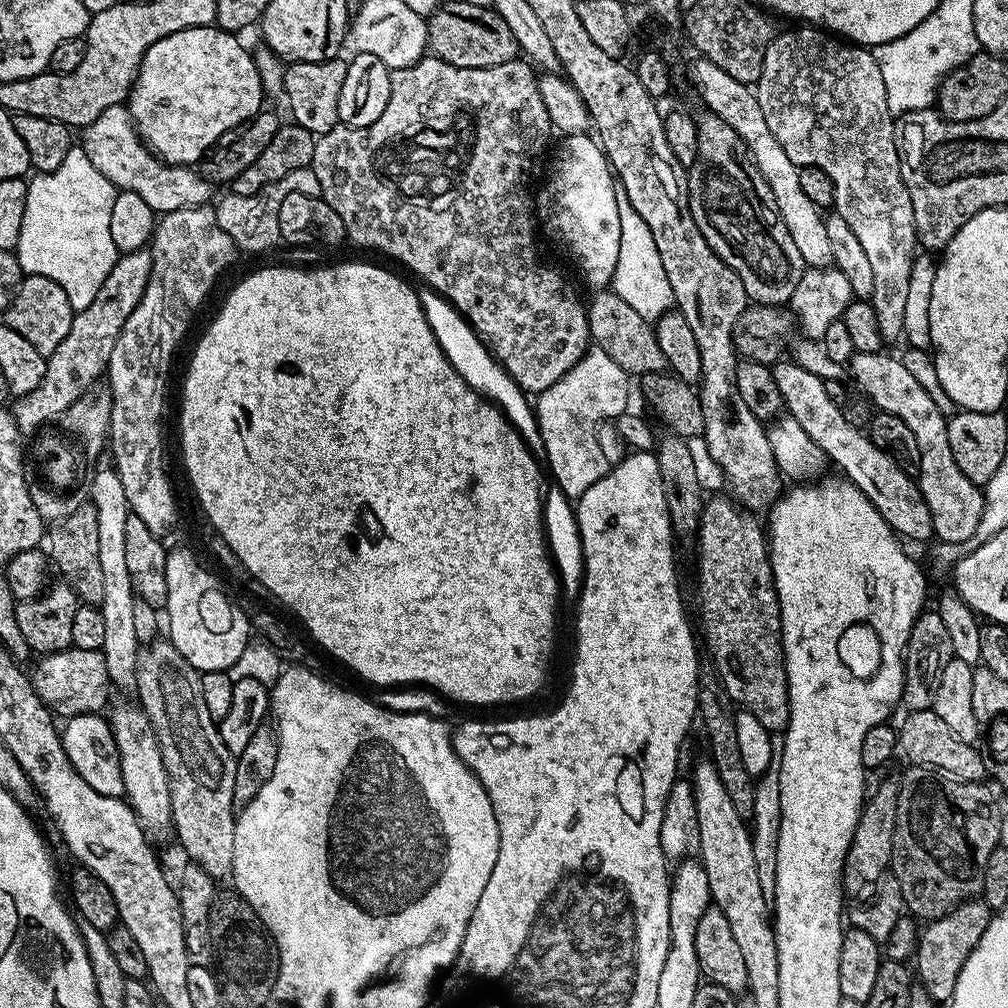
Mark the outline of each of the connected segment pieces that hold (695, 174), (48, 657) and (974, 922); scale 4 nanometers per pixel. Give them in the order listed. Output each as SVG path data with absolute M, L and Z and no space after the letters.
M710 111L703 115L695 117L698 154L686 172L690 214L714 254L738 274L749 301L787 305L806 271L802 254L798 254L798 246L778 214L774 194L752 161L744 139L722 117Z
M70 647L64 652L41 655L36 669L31 669L30 679L41 702L57 717L86 716L101 711L108 698L110 681L106 670L106 658L101 651L78 650Z
M973 898L964 900L958 906L954 906L954 910L923 925L920 940L916 943L914 976L919 987L924 988L932 1000L951 1001L954 986L958 986L958 974L962 974L966 958L970 958L974 946L978 946L978 938L986 934L986 926L990 926L993 915L993 909L989 908L984 899Z

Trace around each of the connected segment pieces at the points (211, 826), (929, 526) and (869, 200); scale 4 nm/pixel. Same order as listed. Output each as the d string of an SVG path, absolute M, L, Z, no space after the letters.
M157 638L151 644L139 649L136 666L136 687L135 695L138 694L138 703L144 709L144 713L150 718L150 722L156 731L156 737L160 743L162 750L162 762L166 766L166 774L168 775L168 785L170 786L170 798L172 799L172 828L176 836L180 839L180 844L184 847L184 852L188 855L187 859L191 863L197 864L206 874L213 878L220 876L227 877L232 870L234 862L234 830L236 829L237 809L234 808L234 774L236 773L236 757L230 754L230 750L226 750L226 742L222 742L222 734L220 733L220 725L214 718L210 718L210 710L206 707L206 701L202 694L202 682L200 681L202 673L190 666L190 662L186 662L186 658L182 658L182 654L178 654L178 650L173 646L172 641L167 638Z
M777 362L771 365L771 370L776 389L784 400L787 415L797 419L798 425L822 448L827 459L844 471L841 472L843 479L858 486L858 490L862 490L862 494L870 498L878 514L886 518L897 537L905 541L931 541L934 536L934 518L930 518L930 506L926 506L926 498L922 498L919 483L913 477L911 480L908 477L911 475L898 467L892 457L887 456L878 446L874 446L867 431L850 426L850 422L846 422L843 407L830 402L824 381L810 374L810 370L802 370L802 366L791 362Z
M812 26L796 28L777 33L763 55L762 74L754 85L759 109L766 126L796 167L818 168L834 183L835 213L856 235L869 259L874 277L870 303L878 314L879 333L886 344L892 344L903 337L905 303L918 241L913 222L913 203L901 176L895 119L886 102L882 72L867 47L836 39Z

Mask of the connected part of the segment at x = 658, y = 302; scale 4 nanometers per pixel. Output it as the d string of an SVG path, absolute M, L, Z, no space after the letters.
M624 210L620 214L620 225L622 238L618 250L618 266L612 275L611 287L622 298L622 302L638 310L642 318L655 322L662 314L673 311L676 299L674 290L670 290L670 278L666 278L666 270L662 270L658 246L654 246L650 230L644 227L644 219L634 211Z

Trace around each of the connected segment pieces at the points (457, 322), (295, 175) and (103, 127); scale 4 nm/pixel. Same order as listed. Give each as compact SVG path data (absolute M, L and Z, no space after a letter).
M427 286L421 287L417 291L417 296L420 300L420 305L423 307L423 312L427 316L430 328L434 331L435 338L438 340L439 345L442 346L447 360L458 371L459 376L471 388L496 403L508 417L509 423L523 437L525 444L528 445L537 461L545 461L547 456L545 454L544 437L540 432L540 427L536 424L535 411L527 395L510 379L505 369L497 363L495 357L492 356L480 337L473 331L468 321L447 300Z
M311 168L294 170L291 174L286 174L286 178L278 178L278 182L258 190L258 194L246 194L245 196L225 194L220 204L215 205L218 226L222 226L222 230L230 234L237 249L244 251L245 248L248 252L268 252L275 244L281 243L278 210L282 210L282 198L286 198L286 194L295 192L307 196L320 196L318 178Z
M124 104L110 106L110 110L102 110L94 122L82 129L82 147L86 158L94 162L94 167L121 192L133 192L150 206L154 214L163 214L197 208L200 204L211 201L213 185L200 175L195 167L182 164L166 164L159 156L155 156L147 144L136 132L136 124Z

